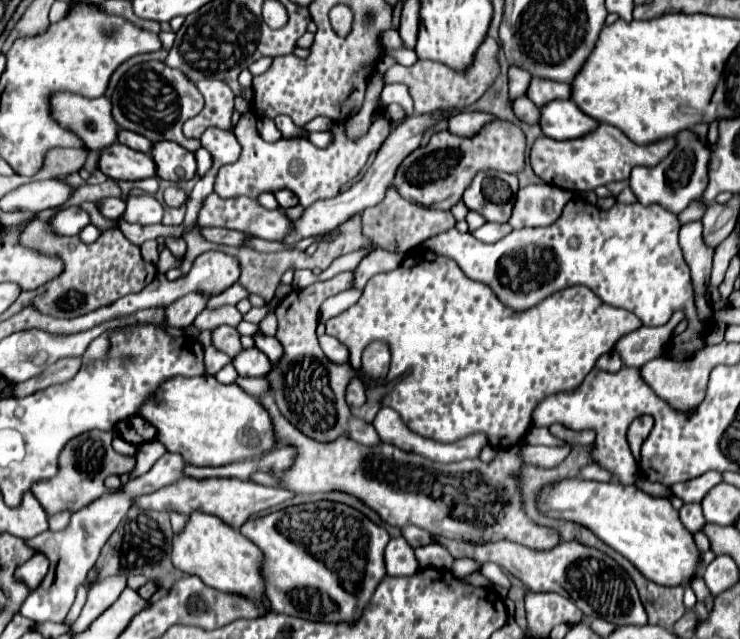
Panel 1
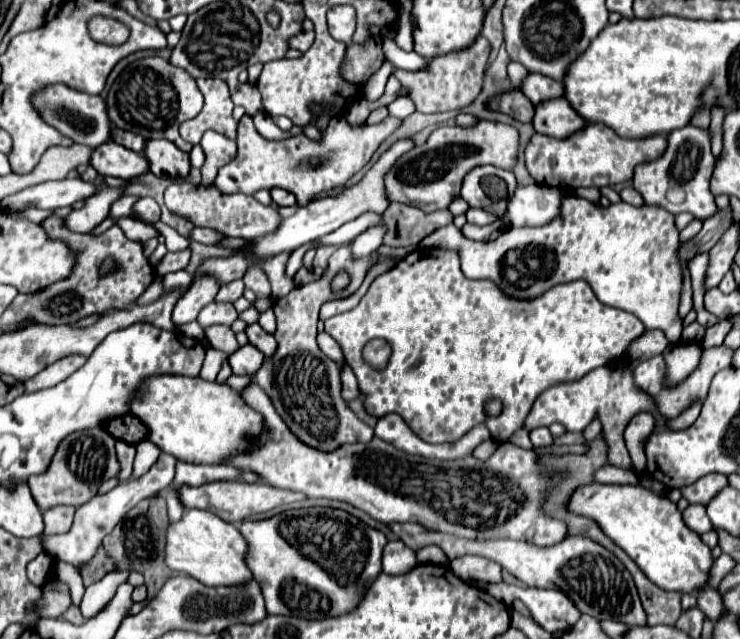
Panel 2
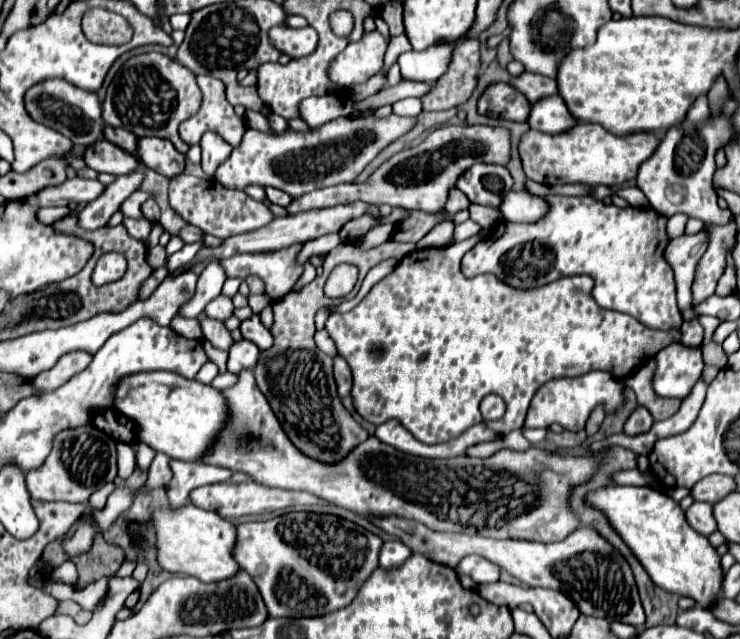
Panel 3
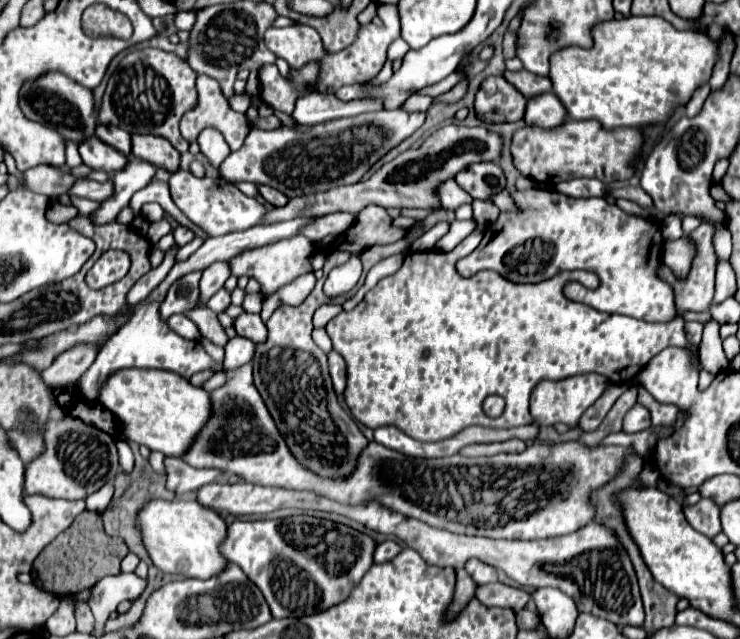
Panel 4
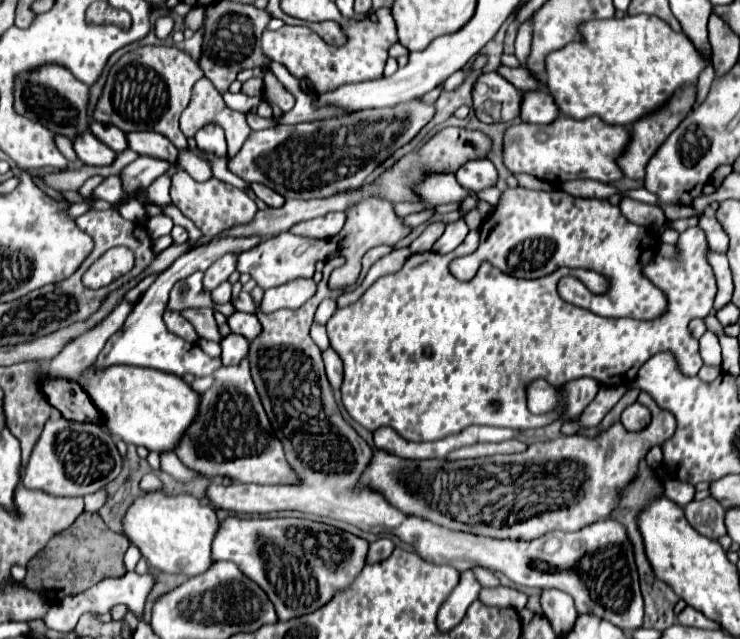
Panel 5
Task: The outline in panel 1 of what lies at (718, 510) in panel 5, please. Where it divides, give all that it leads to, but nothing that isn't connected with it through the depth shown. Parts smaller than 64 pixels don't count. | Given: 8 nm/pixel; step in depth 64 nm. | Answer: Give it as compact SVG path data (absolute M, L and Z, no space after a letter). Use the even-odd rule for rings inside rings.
M684 504L680 508L680 520L682 520L684 528L690 532L698 532L706 524L700 504Z

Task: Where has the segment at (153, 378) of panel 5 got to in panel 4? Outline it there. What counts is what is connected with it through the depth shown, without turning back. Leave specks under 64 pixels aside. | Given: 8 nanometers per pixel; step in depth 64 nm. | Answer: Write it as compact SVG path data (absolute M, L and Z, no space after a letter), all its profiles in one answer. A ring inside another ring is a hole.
M122 370L108 378L104 388L100 390L100 404L108 408L118 420L120 420L120 432L124 432L124 438L128 442L144 444L150 450L158 450L164 456L176 456L182 458L188 454L188 448L192 448L196 436L200 434L200 428L208 424L212 418L212 396L202 386L192 386L186 378L176 376L172 372L158 372L158 370Z

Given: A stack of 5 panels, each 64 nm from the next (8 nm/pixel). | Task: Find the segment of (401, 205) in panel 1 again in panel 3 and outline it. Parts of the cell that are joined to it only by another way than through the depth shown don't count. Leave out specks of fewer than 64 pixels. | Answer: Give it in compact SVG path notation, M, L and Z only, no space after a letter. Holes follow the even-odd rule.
M408 210L408 216L402 218L394 226L390 238L394 242L414 242L416 244L420 238L424 238L442 220L444 220L444 212L426 214L426 212L420 212L420 210Z

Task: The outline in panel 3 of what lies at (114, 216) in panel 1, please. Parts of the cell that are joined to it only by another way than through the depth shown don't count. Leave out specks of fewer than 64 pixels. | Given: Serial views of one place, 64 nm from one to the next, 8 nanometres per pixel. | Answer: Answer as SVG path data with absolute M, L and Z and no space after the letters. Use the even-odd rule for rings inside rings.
M136 190L128 200L124 200L124 204L120 206L120 212L122 212L126 218L138 218L138 214L140 214L140 204L142 204L144 200L148 200L148 198L150 198L150 194Z

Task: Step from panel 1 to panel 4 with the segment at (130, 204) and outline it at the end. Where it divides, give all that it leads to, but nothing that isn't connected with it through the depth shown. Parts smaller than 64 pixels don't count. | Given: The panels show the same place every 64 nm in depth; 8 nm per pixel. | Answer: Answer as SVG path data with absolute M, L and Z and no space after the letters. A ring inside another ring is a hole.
M144 204L142 216L144 216L148 222L156 222L156 220L162 220L164 210L162 210L160 204Z

